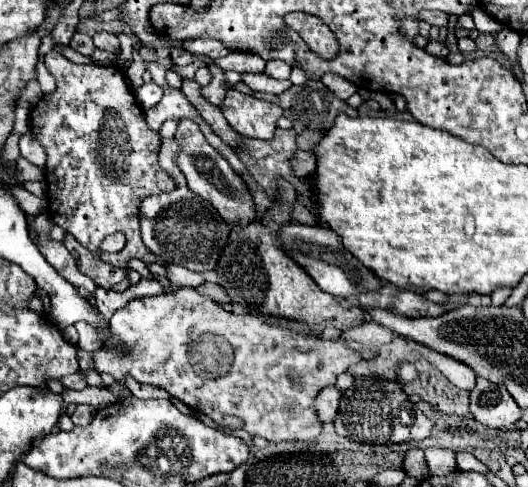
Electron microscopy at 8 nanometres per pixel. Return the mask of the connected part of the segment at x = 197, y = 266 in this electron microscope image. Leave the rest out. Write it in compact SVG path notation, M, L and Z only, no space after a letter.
M163 138L161 152L159 152L159 164L167 174L171 174L177 188L173 192L151 196L143 200L141 204L143 242L153 254L161 256L167 264L179 264L193 272L213 270L219 262L219 256L223 254L223 246L227 244L229 226L207 200L199 198L187 188L185 176L175 162L177 154L179 154L179 144L173 138Z

